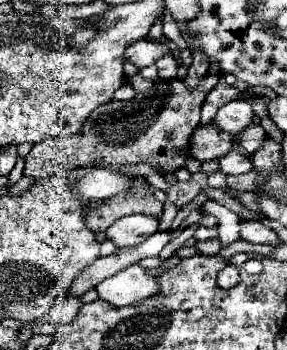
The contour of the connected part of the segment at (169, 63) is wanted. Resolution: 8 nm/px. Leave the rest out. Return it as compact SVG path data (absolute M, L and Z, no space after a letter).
M171 55L161 57L157 61L157 69L159 69L161 79L173 79L177 75L177 61Z

